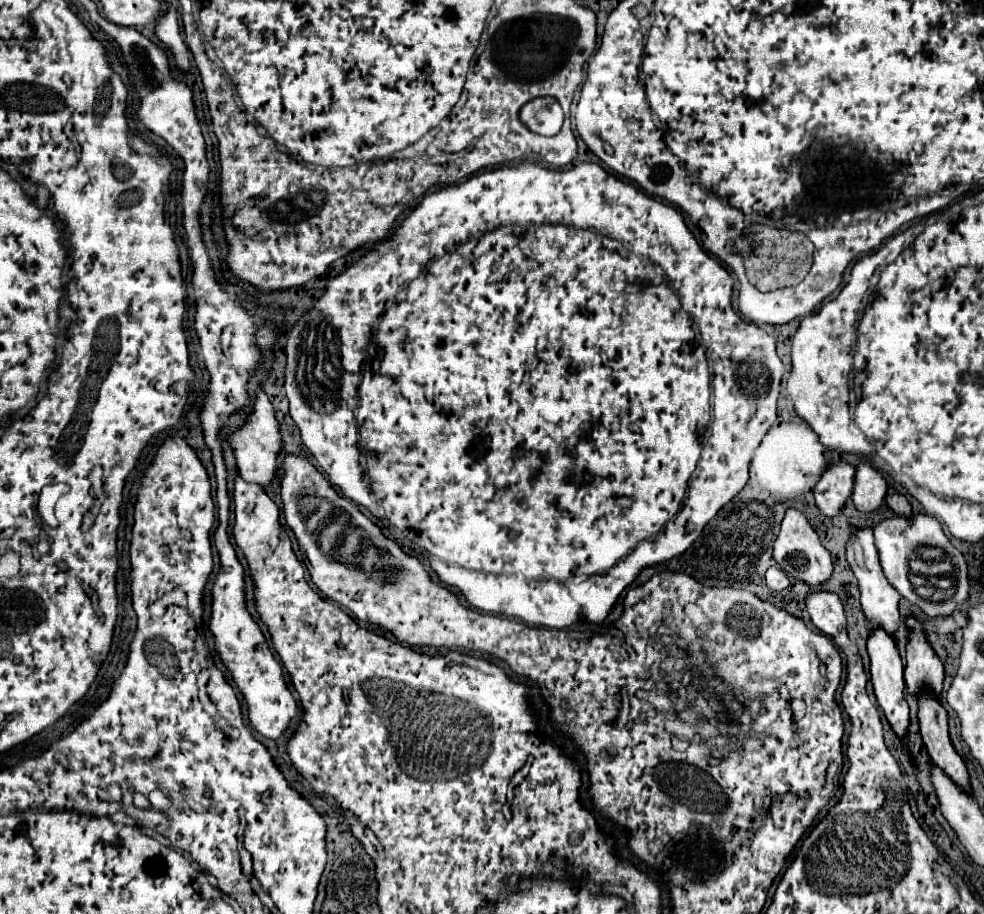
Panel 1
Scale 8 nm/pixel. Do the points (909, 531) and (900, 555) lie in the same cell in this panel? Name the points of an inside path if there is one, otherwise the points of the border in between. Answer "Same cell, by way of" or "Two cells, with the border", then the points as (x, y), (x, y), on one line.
Same cell, by way of (906, 547)

